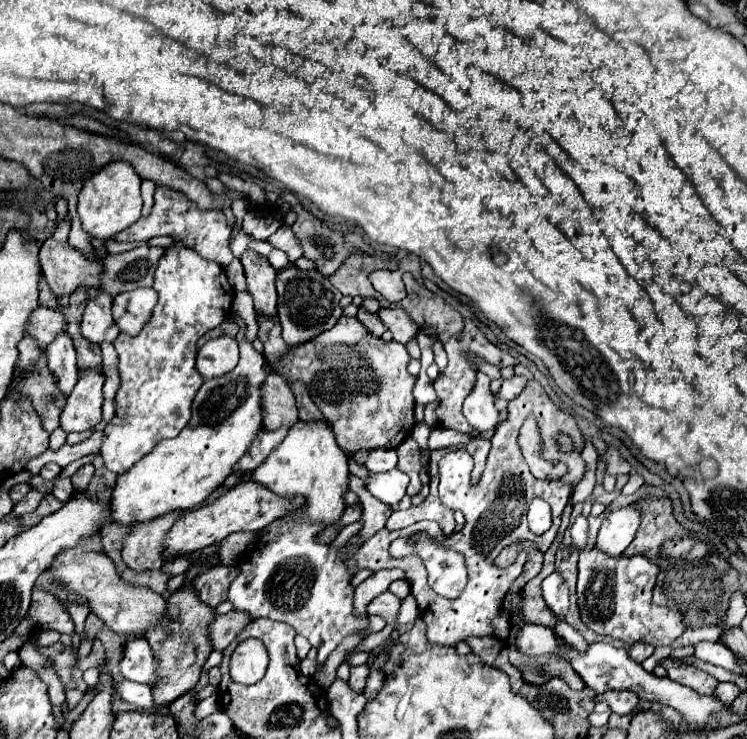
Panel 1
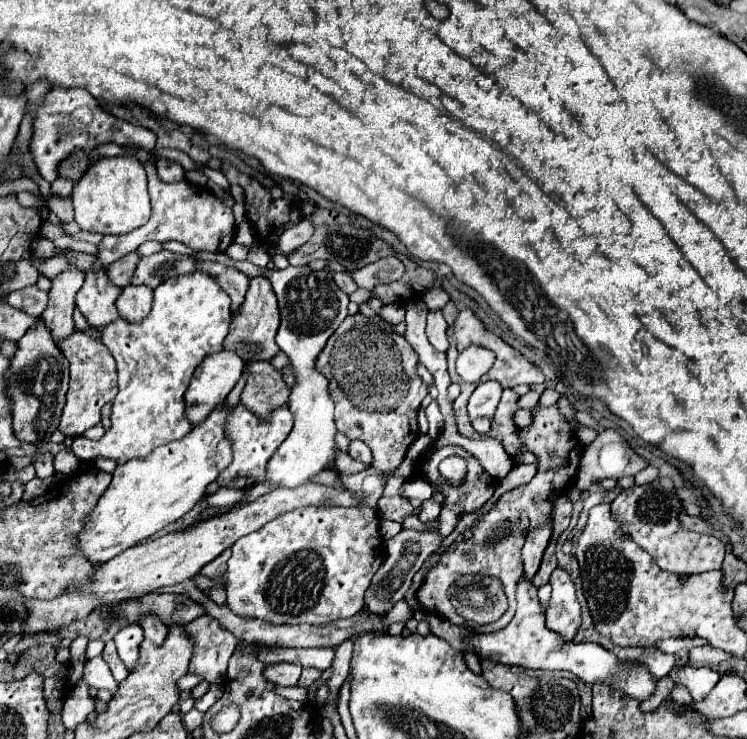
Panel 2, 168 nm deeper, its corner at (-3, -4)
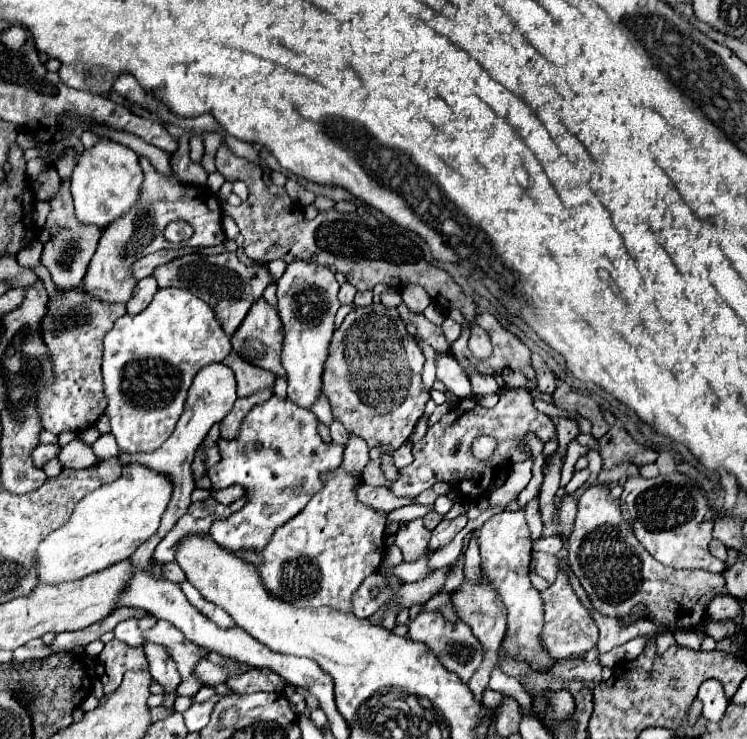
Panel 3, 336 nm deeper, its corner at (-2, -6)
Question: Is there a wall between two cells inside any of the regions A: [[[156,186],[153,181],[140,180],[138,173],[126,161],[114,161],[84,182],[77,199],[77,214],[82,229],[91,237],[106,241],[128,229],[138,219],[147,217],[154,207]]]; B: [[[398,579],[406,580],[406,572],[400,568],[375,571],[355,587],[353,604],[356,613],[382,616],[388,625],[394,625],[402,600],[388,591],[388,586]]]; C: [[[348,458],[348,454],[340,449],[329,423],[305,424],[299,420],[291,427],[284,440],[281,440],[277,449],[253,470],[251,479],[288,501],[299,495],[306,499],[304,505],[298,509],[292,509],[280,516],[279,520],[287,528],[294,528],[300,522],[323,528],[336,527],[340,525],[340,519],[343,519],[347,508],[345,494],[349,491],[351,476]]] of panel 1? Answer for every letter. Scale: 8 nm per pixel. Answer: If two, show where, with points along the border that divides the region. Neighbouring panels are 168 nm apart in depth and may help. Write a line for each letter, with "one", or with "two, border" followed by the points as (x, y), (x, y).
A: two, border (141, 180), (139, 194), (141, 196), (142, 206), (140, 215), (142, 217)
B: two, border (387, 590), (376, 595), (367, 604), (367, 613)
C: one

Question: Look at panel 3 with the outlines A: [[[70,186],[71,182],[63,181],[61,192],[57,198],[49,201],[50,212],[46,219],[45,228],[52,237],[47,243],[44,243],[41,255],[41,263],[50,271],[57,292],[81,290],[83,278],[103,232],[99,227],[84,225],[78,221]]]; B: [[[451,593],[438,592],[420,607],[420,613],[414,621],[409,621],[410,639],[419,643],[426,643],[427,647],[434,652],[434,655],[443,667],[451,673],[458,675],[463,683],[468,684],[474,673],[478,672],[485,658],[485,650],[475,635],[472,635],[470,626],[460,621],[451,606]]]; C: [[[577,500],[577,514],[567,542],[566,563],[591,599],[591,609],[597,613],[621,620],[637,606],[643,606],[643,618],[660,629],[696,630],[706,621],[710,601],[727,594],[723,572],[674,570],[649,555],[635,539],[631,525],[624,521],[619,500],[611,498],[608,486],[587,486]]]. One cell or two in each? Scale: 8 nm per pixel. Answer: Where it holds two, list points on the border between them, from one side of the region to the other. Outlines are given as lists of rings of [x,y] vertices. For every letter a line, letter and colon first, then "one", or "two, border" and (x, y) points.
A: one
B: two, border (421, 612), (435, 610), (448, 622), (458, 620)
C: one

